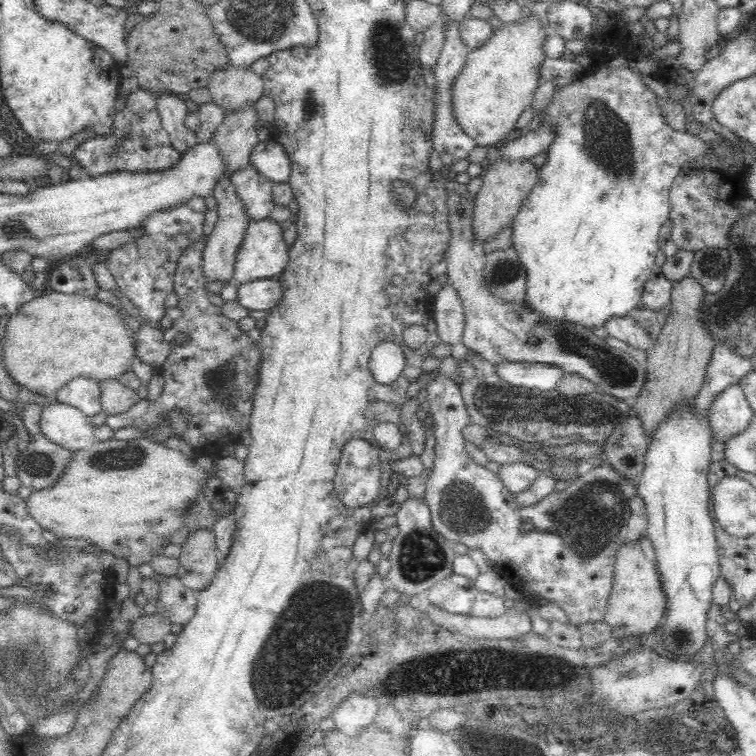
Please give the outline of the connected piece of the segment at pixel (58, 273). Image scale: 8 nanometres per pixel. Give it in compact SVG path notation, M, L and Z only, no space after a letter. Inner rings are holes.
M67 257L57 268L48 270L50 288L64 294L82 293L96 298L98 282L92 266L82 257Z

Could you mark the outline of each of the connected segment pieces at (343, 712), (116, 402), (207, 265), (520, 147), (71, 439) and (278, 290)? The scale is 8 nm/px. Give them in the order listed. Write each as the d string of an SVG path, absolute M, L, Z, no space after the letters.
M356 691L333 710L335 728L344 735L359 735L369 724L374 723L378 709L376 697Z
M117 379L100 383L101 409L109 417L122 414L138 402L135 390L120 384Z
M222 176L222 178L216 180L212 195L217 202L218 220L212 232L208 235L204 252L202 252L202 273L204 273L208 282L220 280L220 282L226 282L226 284L233 284L235 283L233 276L236 252L242 244L242 238L246 234L250 217L246 215L246 207L244 207L242 199L238 196L235 186L228 177Z
M541 123L537 130L519 133L513 141L500 148L502 160L528 160L544 153L554 142L555 128L551 124Z
M45 404L40 431L48 440L69 451L87 449L96 441L92 418L68 404Z
M277 277L263 278L238 285L236 300L248 310L274 309L282 298L282 283Z

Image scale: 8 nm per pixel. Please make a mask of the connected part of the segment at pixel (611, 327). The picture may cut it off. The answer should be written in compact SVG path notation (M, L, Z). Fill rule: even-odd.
M629 315L612 317L605 322L609 336L632 345L635 349L648 352L656 340L645 333L645 330Z

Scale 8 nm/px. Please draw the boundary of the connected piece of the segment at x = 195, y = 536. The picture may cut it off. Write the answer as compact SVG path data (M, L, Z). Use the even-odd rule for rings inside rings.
M194 529L181 546L177 577L196 592L206 588L219 567L217 555L213 529Z

